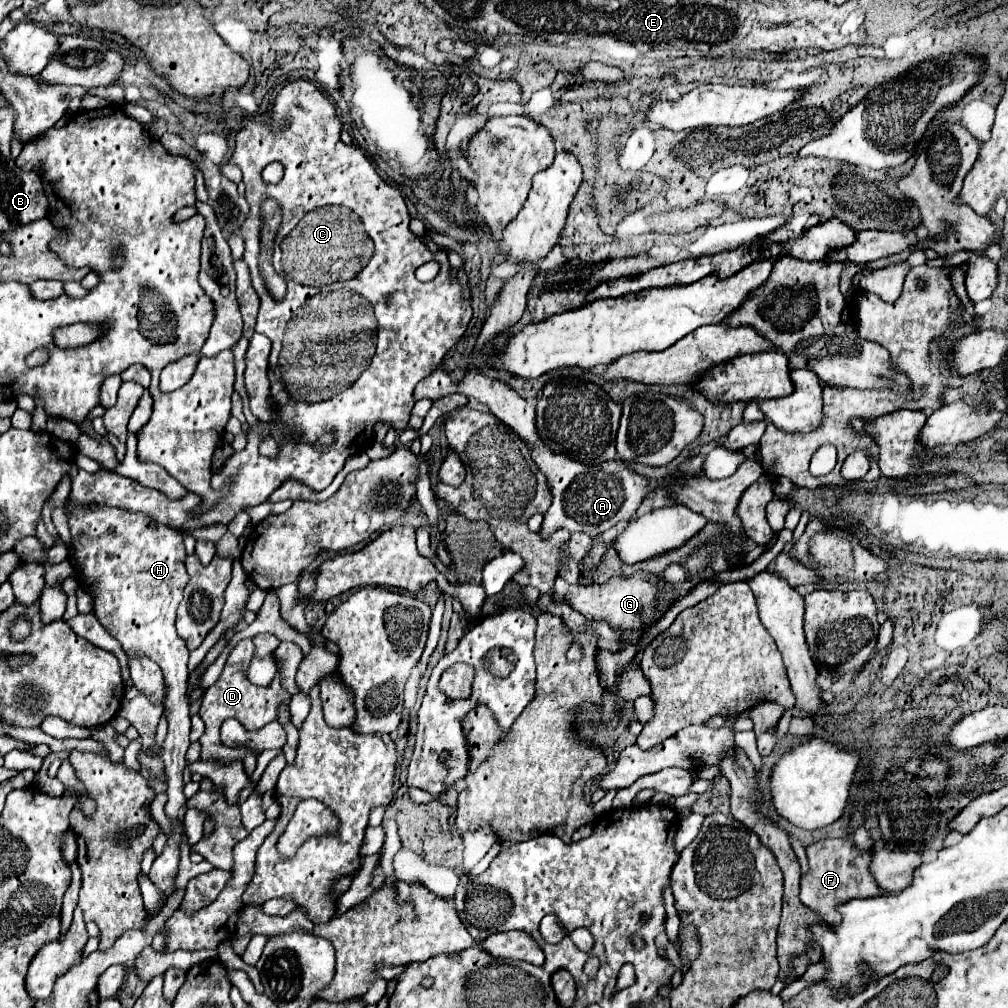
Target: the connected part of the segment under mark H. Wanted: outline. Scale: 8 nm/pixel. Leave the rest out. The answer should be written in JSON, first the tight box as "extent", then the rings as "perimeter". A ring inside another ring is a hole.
{"extent":[69,506,189,906],"perimeter":[[[107,506],[73,508],[69,514],[69,528],[73,536],[75,550],[75,578],[93,598],[95,616],[101,626],[115,636],[127,656],[145,656],[157,662],[163,670],[167,684],[167,718],[169,732],[161,746],[161,760],[167,772],[167,804],[165,812],[171,820],[171,836],[163,852],[155,858],[149,878],[161,890],[161,906],[167,904],[169,896],[177,892],[175,878],[179,868],[179,846],[183,840],[183,818],[187,812],[187,798],[183,794],[183,770],[187,766],[185,754],[189,748],[189,702],[185,698],[187,690],[187,660],[189,650],[175,630],[175,610],[183,596],[183,588],[189,580],[185,568],[185,548],[183,534],[167,526],[151,526],[147,516],[129,514]],[[83,520],[83,534],[79,522]]]}

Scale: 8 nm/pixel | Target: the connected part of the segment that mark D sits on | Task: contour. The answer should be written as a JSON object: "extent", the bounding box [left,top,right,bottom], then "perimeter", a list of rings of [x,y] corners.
{"extent":[199,638,291,760],"perimeter":[[[247,638],[247,640],[241,640],[233,652],[229,654],[227,662],[225,662],[225,668],[219,676],[219,680],[207,688],[205,696],[203,696],[203,702],[201,702],[201,710],[199,710],[199,716],[203,718],[205,722],[205,734],[201,736],[201,746],[203,746],[203,754],[201,758],[203,760],[209,760],[209,758],[221,758],[221,760],[243,760],[245,756],[245,748],[225,748],[219,740],[219,728],[221,724],[227,720],[227,718],[237,718],[247,730],[259,730],[263,728],[265,724],[273,722],[277,718],[277,706],[279,704],[289,704],[291,702],[291,696],[281,688],[279,684],[279,672],[273,680],[271,686],[265,686],[265,688],[259,688],[259,686],[253,686],[249,680],[247,680],[247,666],[251,662],[251,656],[253,656],[253,642]]]}

